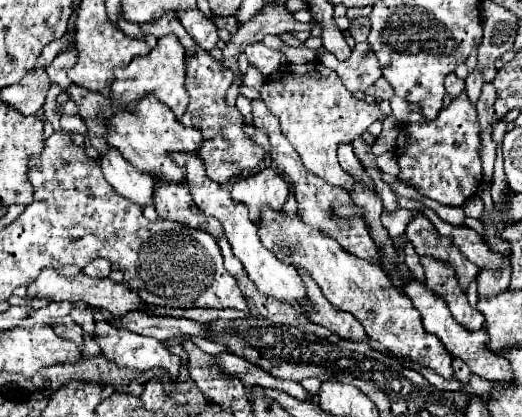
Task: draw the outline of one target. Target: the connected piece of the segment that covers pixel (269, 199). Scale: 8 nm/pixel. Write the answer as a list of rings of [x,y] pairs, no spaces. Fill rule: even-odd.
[[[265,168],[257,174],[243,176],[231,188],[231,196],[249,208],[249,218],[253,218],[255,224],[259,222],[259,212],[263,206],[281,210],[287,200],[287,192],[289,184],[285,184],[281,174],[273,168]]]

